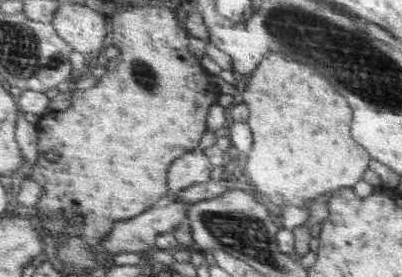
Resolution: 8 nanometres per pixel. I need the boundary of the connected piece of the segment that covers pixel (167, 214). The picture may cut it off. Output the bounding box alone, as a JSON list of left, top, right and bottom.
[105,198,188,254]

